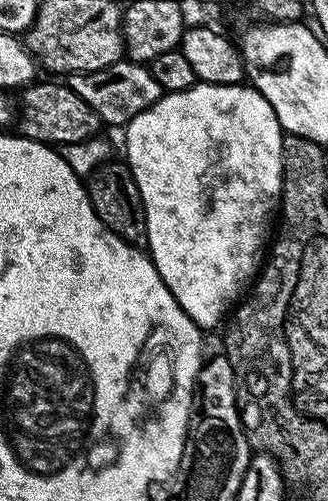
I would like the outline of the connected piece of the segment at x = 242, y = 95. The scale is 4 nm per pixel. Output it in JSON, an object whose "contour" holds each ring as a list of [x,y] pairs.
{"contour":[[[198,82],[192,88],[182,92],[162,95],[161,99],[152,104],[150,108],[140,112],[124,129],[124,132],[125,152],[129,155],[127,163],[133,172],[135,182],[139,186],[139,194],[145,203],[145,217],[147,218],[145,238],[148,255],[151,257],[153,265],[159,270],[163,282],[179,302],[181,309],[197,323],[198,328],[208,330],[208,328],[215,327],[217,323],[220,325],[234,311],[238,301],[246,295],[247,285],[260,273],[263,261],[267,256],[266,248],[271,240],[269,215],[272,212],[274,215],[278,211],[281,198],[281,155],[283,154],[281,137],[283,129],[279,118],[275,118],[275,110],[271,110],[271,102],[267,102],[267,98],[263,98],[263,94],[259,94],[252,86],[246,86],[244,83],[219,86],[218,84]]]}

